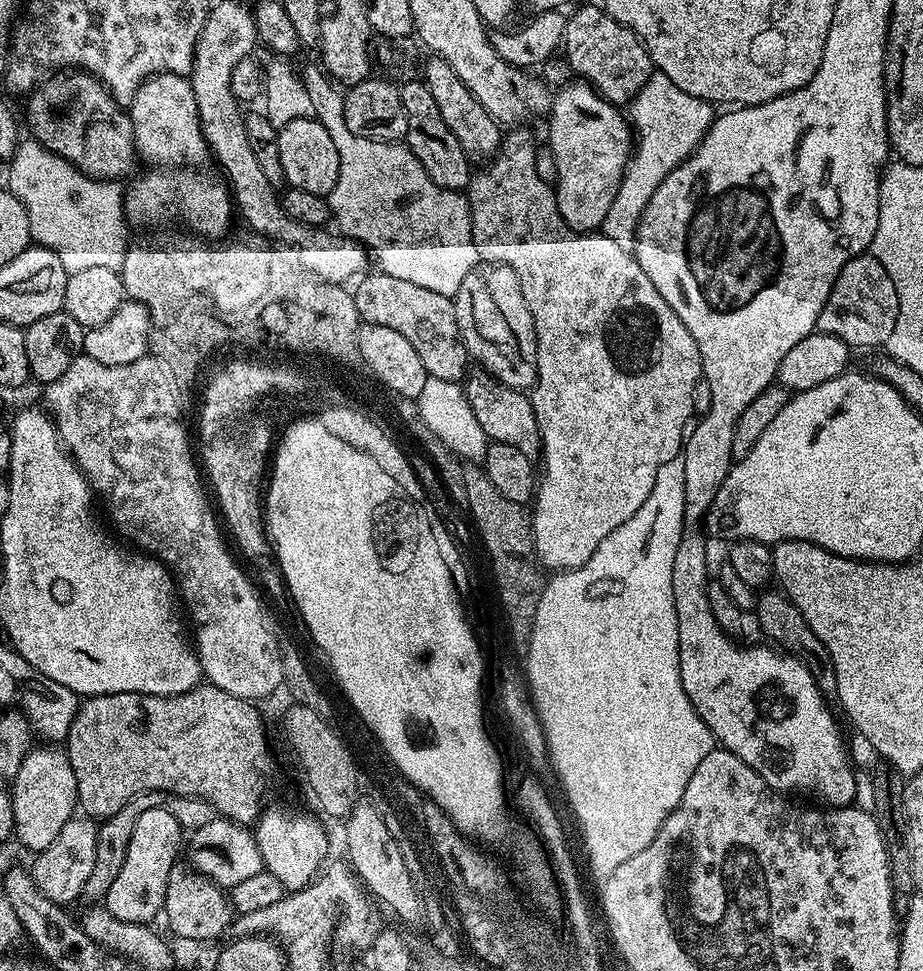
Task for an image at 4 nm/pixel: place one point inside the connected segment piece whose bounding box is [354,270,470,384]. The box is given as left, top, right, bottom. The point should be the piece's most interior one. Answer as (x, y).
(427, 320)

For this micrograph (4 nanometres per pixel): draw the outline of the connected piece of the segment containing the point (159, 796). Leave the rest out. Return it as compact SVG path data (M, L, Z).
M142 792L139 796L135 796L130 802L126 802L126 806L122 806L122 810L118 810L118 814L108 817L99 825L96 834L94 870L84 887L83 899L85 901L103 901L104 895L110 890L110 882L114 882L114 878L118 878L118 870L122 866L122 862L126 860L126 846L130 846L130 834L134 834L134 822L138 822L138 817L141 814L146 814L146 810L162 808L165 805L175 811L181 829L188 834L206 826L206 822L215 820L218 816L214 806L210 806L205 800L199 800L193 796L169 796L166 792Z

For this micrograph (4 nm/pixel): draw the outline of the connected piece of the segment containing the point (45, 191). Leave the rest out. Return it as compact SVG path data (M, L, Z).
M31 138L21 139L6 168L6 187L26 206L33 241L54 250L67 272L91 270L93 266L119 270L123 266L130 247L130 225L124 214L125 189L119 188L117 181L95 180Z

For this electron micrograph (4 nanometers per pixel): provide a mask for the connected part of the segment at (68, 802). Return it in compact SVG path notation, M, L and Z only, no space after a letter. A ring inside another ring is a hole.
M33 746L22 761L18 774L11 780L10 791L16 823L15 839L20 839L32 854L39 854L50 847L62 826L73 819L75 812L72 811L78 808L74 766L70 766L68 753L60 746Z

